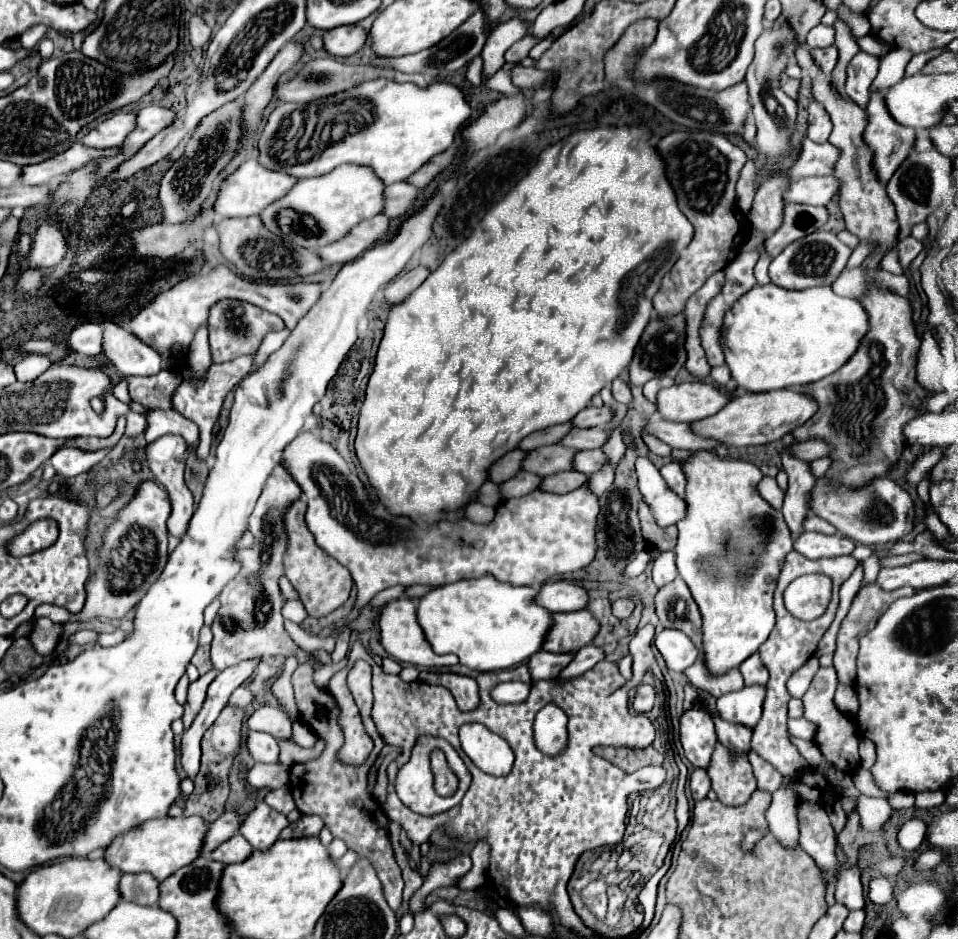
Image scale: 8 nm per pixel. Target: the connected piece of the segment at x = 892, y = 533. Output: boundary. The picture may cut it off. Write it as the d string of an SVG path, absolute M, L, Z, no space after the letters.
M818 479L810 493L810 509L830 521L844 537L850 537L862 545L896 543L912 531L914 503L908 491L896 485L892 479L876 479L862 489L832 489L824 479Z

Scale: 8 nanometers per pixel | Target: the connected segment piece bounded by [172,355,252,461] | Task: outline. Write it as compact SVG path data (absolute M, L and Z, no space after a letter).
M242 355L242 357L234 359L234 361L212 365L208 375L206 375L206 383L200 389L192 389L190 383L182 383L178 387L178 391L174 393L174 397L172 397L174 409L178 409L186 419L194 421L200 427L200 445L196 449L196 455L198 455L200 461L208 459L210 441L212 441L212 427L214 427L214 423L218 419L218 413L220 413L220 407L222 407L222 401L224 401L226 393L232 391L250 371L252 371L252 357L250 355Z

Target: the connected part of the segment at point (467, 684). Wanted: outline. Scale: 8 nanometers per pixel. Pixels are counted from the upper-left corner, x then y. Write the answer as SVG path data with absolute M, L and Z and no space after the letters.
M422 671L420 681L434 683L434 685L444 685L446 689L452 691L458 708L463 711L471 711L477 708L480 695L478 695L478 683L472 677L466 675L456 675L456 673L430 673Z

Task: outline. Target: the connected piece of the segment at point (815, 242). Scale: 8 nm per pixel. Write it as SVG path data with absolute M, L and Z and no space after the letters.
M814 231L808 237L802 237L790 243L778 257L770 263L770 279L774 285L784 289L804 291L818 285L832 285L834 279L844 271L852 249L846 247L834 233L830 231Z

